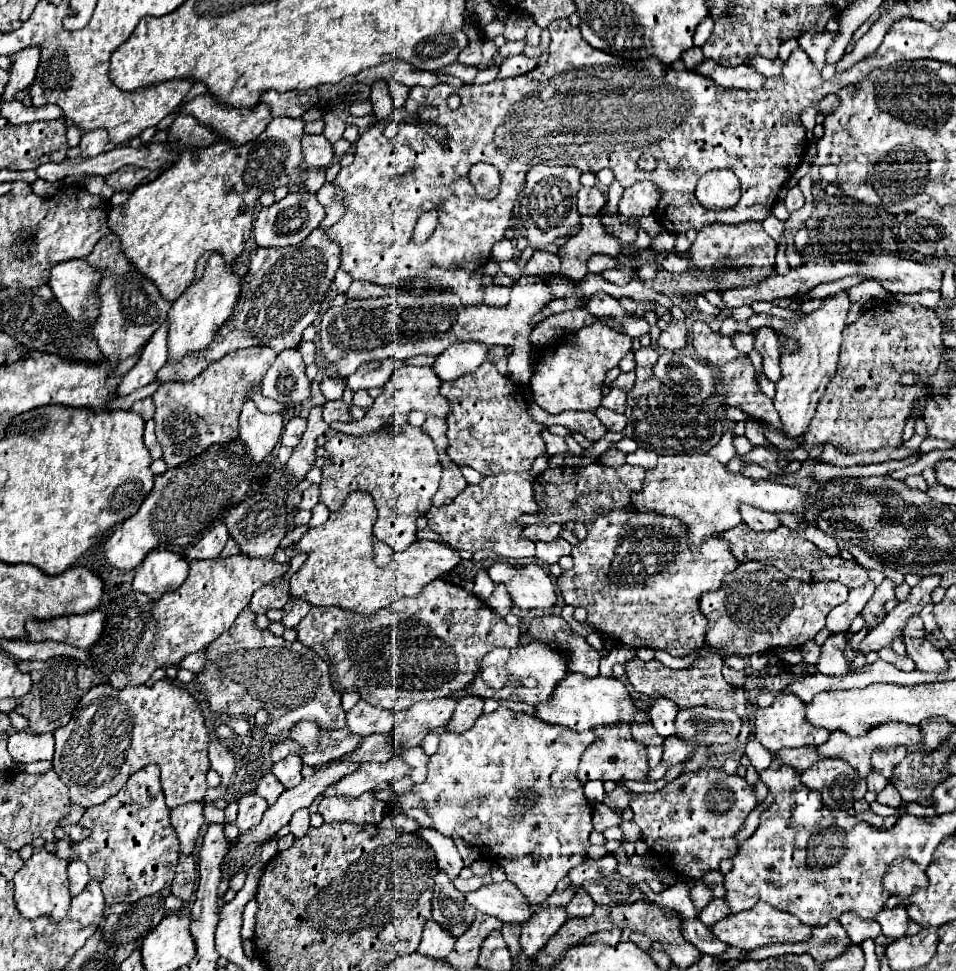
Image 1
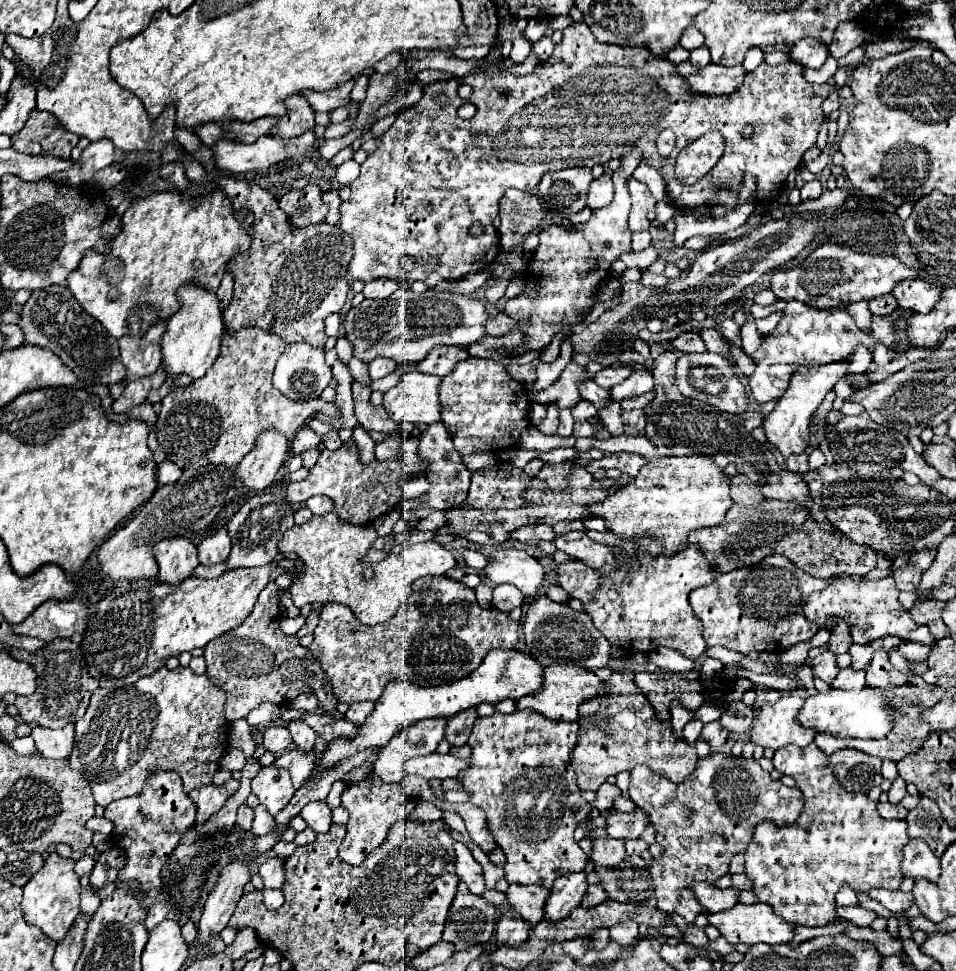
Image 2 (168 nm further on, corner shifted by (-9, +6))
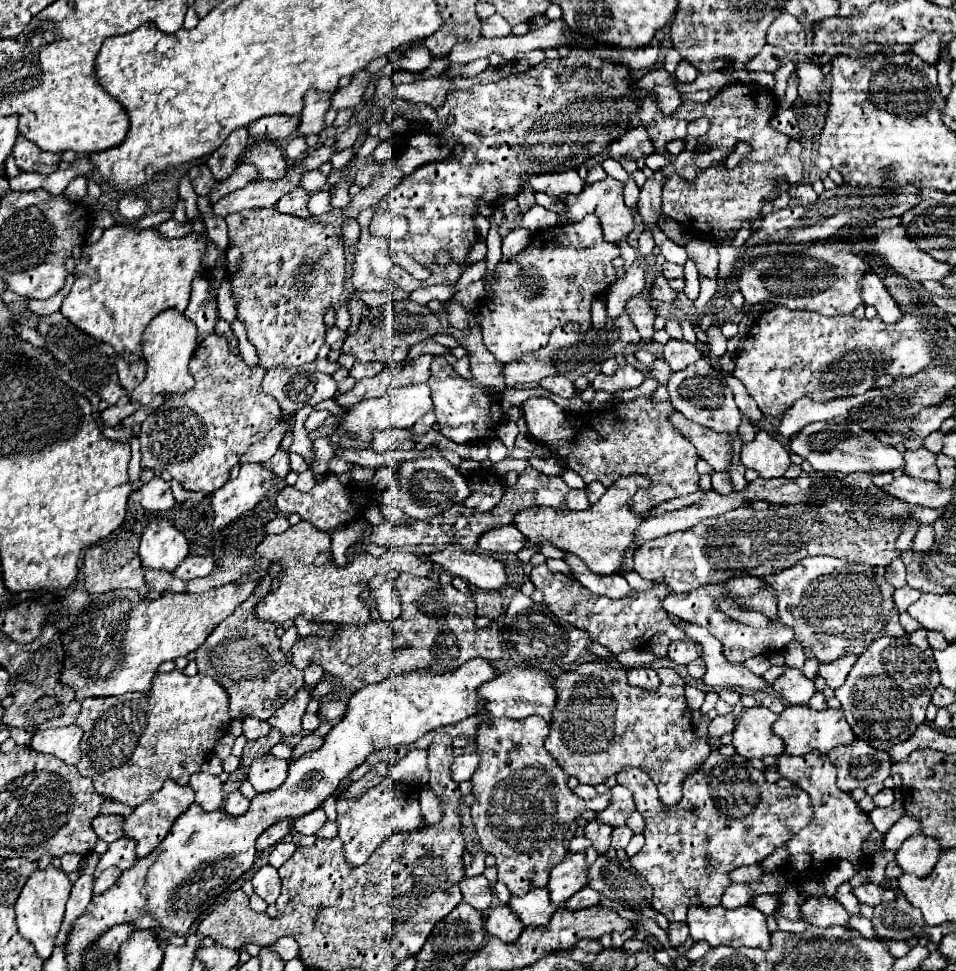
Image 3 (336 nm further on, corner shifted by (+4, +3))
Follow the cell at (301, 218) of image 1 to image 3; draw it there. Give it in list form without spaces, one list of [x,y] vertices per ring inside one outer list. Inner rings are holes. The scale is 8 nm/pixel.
[[[304,188],[292,190],[286,196],[280,198],[280,202],[276,204],[276,210],[280,210],[282,214],[290,214],[290,216],[298,216],[298,218],[310,218],[308,212],[308,198],[310,194]]]

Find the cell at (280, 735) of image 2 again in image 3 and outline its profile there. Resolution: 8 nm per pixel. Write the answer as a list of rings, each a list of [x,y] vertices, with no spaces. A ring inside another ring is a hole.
[[[244,718],[244,736],[248,740],[258,740],[260,736],[266,736],[270,732],[270,724],[264,720],[256,720],[256,718]]]

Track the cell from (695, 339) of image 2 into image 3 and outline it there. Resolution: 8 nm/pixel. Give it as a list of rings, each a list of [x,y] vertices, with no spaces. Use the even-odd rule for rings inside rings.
[[[670,340],[664,346],[664,360],[670,364],[670,368],[674,372],[688,368],[688,364],[694,364],[700,358],[702,358],[702,354],[700,354],[698,346],[690,344],[686,340]]]

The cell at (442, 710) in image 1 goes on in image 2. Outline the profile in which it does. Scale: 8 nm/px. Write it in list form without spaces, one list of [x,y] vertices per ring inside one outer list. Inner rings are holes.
[[[435,717],[401,729],[401,733],[397,733],[397,737],[381,749],[373,765],[373,773],[385,783],[399,783],[405,775],[405,761],[417,755],[433,753],[443,739],[445,725],[447,721],[443,717]]]

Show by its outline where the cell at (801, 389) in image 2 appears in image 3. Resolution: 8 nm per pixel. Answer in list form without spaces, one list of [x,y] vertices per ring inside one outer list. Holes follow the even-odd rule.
[[[760,430],[752,442],[744,444],[740,462],[756,470],[760,478],[780,478],[790,466],[790,452],[782,442],[774,442],[768,432]]]

